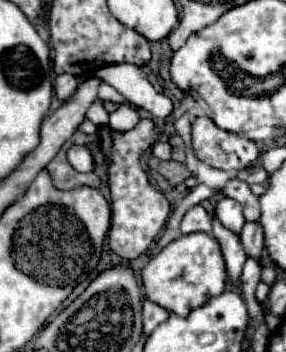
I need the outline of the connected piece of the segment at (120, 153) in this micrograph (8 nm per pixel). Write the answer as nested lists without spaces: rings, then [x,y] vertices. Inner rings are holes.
[[[140,120],[136,128],[124,134],[118,134],[118,132],[106,134],[104,130],[98,130],[98,134],[102,138],[100,142],[102,148],[108,148],[112,154],[110,156],[112,164],[108,170],[108,186],[112,192],[112,224],[108,232],[108,242],[110,242],[110,248],[120,258],[126,258],[126,260],[138,258],[150,246],[156,234],[162,230],[170,214],[168,200],[160,190],[150,186],[148,176],[140,164],[140,154],[152,148],[152,144],[158,140],[158,132],[152,120]]]

